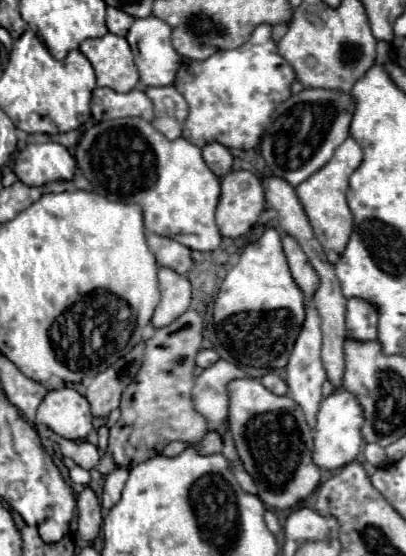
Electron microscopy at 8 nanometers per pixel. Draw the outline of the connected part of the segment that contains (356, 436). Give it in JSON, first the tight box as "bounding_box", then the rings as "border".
{"bounding_box":[313,387,365,469],"border":[[[337,387],[331,395],[327,395],[317,415],[315,449],[313,449],[315,465],[319,465],[321,469],[341,469],[347,463],[351,463],[359,455],[363,445],[363,437],[361,437],[363,423],[365,423],[365,415],[361,403],[353,393],[349,393],[345,387]]]}

